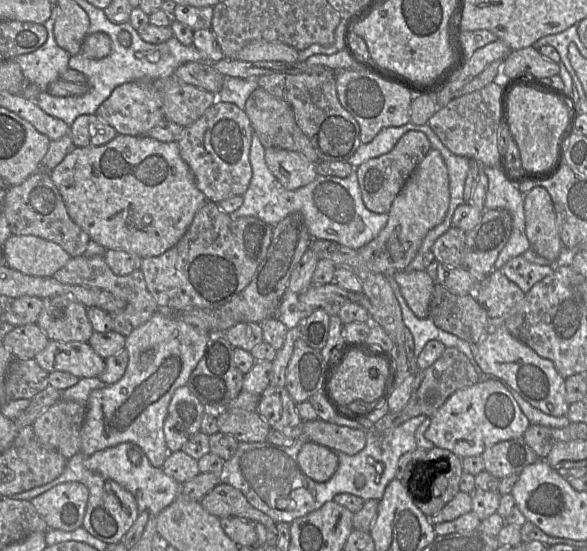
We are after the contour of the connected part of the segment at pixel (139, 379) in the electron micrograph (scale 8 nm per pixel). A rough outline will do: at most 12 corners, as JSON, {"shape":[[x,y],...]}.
{"shape":[[158,309],[123,377],[93,390],[80,451],[167,457],[171,398],[210,333]]}

